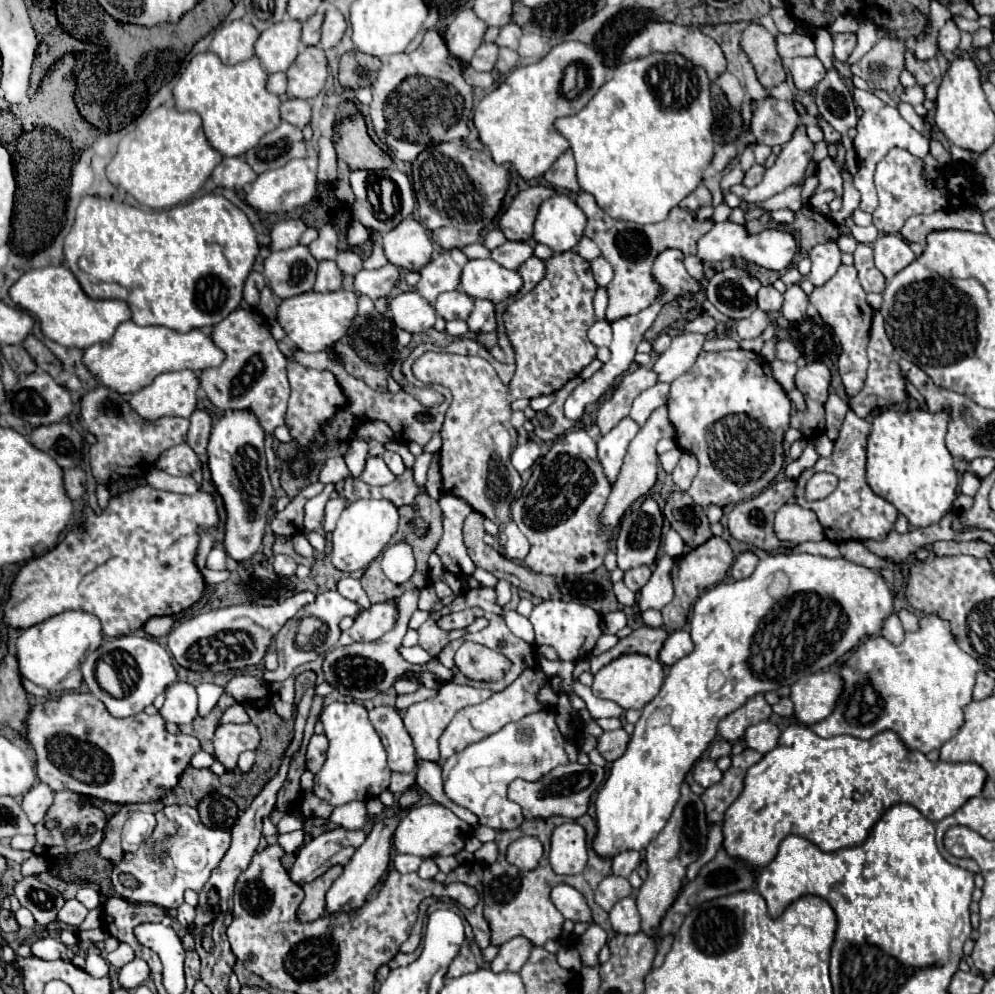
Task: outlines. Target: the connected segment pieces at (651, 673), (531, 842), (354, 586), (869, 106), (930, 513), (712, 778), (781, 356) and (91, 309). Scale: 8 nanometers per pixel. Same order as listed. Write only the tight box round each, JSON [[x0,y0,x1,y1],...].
[[592,654,664,710],[506,836,542,870],[338,578,370,612],[854,90,930,212],[866,408,959,528],[694,758,722,788],[776,340,800,362],[10,266,132,348]]

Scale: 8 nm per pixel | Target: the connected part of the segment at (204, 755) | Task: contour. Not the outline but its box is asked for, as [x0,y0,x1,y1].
[190,750,214,768]

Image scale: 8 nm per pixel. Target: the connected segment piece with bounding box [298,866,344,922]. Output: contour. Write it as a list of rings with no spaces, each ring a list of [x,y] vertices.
[[[332,866],[328,872],[324,872],[314,882],[308,882],[302,886],[306,892],[306,898],[298,908],[298,920],[312,922],[312,920],[318,920],[320,916],[324,916],[324,912],[326,912],[326,890],[334,884],[334,880],[342,874],[342,870],[344,870],[342,866]]]

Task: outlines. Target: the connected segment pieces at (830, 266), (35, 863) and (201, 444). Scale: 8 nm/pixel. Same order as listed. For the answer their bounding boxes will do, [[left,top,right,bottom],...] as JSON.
[[808,242,840,286],[22,856,48,876],[188,410,212,454]]

